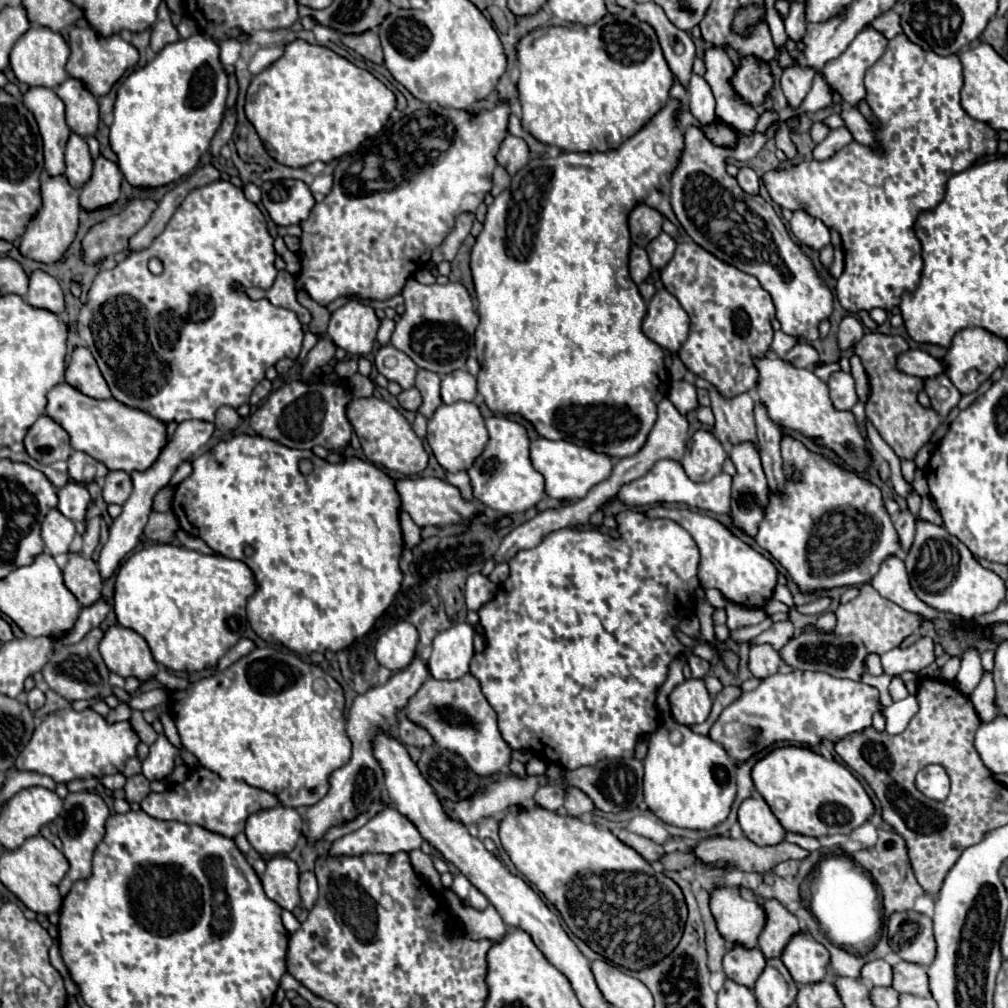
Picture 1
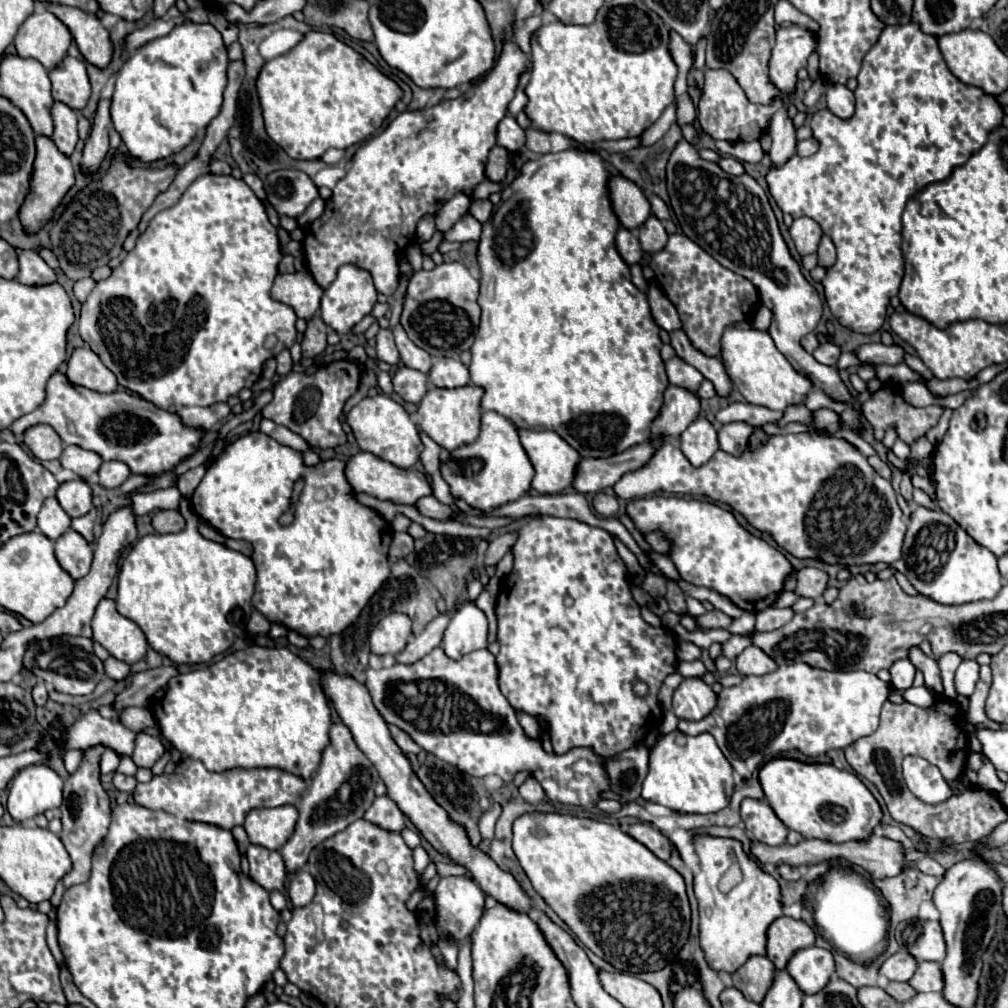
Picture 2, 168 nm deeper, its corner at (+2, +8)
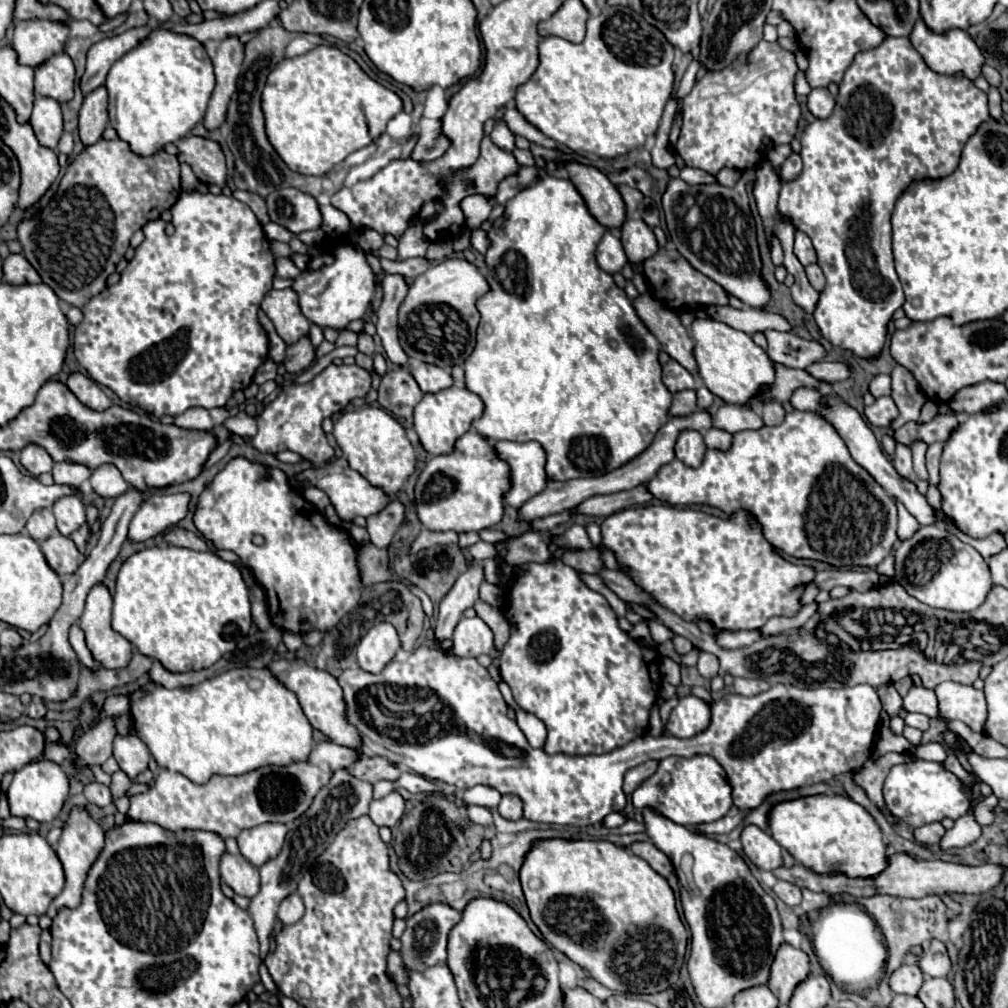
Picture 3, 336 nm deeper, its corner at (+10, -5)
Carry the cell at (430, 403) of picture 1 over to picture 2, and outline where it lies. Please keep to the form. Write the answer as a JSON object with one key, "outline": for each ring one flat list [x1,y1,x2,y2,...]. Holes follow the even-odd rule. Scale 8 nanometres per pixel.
{"outline":[[398,324,394,328,394,338,396,338,396,346,398,346,398,352,400,352,400,358,404,362,404,366,408,368,414,368,414,370,420,370,422,374,430,374,430,368,432,368,432,358,426,350,414,346,410,342,410,338,406,336,406,332,402,330,402,326]]}

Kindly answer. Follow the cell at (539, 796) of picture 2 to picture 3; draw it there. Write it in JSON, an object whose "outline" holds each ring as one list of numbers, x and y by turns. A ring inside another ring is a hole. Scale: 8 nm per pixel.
{"outline":[[502,795,498,813,504,819,514,819,514,821,522,819,522,801,518,801,518,797,514,797,514,795]]}

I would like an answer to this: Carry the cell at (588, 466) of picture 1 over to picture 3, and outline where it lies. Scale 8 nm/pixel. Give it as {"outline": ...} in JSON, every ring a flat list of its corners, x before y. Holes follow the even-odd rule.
{"outline":[[492,441,490,445,494,447,494,453,510,467,512,487,504,493,504,503,518,509,522,501,528,501,534,493,540,493,546,487,546,453,536,441]]}

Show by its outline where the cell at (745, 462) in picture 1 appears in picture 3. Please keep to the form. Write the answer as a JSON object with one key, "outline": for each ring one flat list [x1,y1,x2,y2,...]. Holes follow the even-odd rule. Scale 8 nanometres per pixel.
{"outline":[[712,427,704,435,704,443,710,449,730,449,730,441,732,441,732,435,724,429,718,429,718,427]]}

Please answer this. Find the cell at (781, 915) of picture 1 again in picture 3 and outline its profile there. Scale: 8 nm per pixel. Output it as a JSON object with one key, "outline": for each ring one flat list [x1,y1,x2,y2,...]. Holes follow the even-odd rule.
{"outline":[[782,945,778,949,768,987,778,997,780,1003,788,1003,796,985,800,985,810,975,808,955,802,949,794,949,792,945]]}

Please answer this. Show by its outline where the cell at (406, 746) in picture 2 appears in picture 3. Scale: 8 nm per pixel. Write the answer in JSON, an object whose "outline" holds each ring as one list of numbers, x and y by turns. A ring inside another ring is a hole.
{"outline":[[374,755,358,761,358,765,352,765,350,773,356,779,370,781,370,783,376,783,380,779,396,779,400,775,400,771,392,767,390,761,386,761,386,757,374,757]]}

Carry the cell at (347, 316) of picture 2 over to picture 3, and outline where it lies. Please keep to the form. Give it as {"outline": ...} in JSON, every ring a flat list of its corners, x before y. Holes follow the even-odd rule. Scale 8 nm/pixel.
{"outline":[[340,243,332,249,334,263,324,265,320,269,304,269,294,281,292,289,298,293,302,313,320,327,344,329,350,321,362,319,368,303,374,297,376,275,368,265,368,259,360,247,354,243]]}

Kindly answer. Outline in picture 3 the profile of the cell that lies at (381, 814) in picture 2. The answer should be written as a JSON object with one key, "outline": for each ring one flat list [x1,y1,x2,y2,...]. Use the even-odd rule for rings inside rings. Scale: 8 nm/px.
{"outline":[[392,791,382,799,374,799,370,803,370,813,368,815,372,817,372,821,378,827,394,827,404,815,404,799,402,799,402,795]]}

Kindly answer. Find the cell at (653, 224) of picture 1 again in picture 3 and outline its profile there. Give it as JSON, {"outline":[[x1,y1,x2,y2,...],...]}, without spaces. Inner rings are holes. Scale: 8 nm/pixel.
{"outline":[[568,161,564,167,568,171,568,179,582,195,592,217,596,217,596,221,608,229,620,227,626,217,626,207,618,189,608,181,608,177,596,167,576,161]]}

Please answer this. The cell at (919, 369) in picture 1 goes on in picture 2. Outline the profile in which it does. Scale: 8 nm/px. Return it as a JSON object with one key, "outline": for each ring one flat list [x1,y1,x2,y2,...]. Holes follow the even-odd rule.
{"outline":[[864,344,858,348,858,358,868,364,902,364,904,362,904,348,898,344]]}

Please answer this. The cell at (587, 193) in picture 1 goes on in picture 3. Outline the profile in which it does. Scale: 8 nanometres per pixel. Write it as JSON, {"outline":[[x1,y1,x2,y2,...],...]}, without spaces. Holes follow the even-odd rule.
{"outline":[[552,175,542,177,536,181,534,187,522,189,518,195,514,195,506,203,506,211,502,219,496,223,496,227,488,233,490,235,490,249,486,253,486,265,488,265,488,275,486,279,490,281,490,293,482,299,478,299,478,311,482,315,480,325,478,325,478,339,472,355,464,363,466,371,466,387,476,393,484,401,484,415,472,423,472,427,486,437,488,441,516,441,516,443,526,443,526,441,538,441,542,449,548,455,546,463,546,477,548,481,570,481,578,477,590,477,590,475,604,475,610,473,634,457,638,457,654,439,656,431,670,419,668,409,672,403,672,393,666,389,662,383,662,367,658,363,658,339,642,325,640,317,634,313,634,307,620,289,612,275,604,273,596,265,596,245,606,233,606,227,600,225,590,211,586,211,584,199,580,197,578,189,572,185,570,179,558,179]]}

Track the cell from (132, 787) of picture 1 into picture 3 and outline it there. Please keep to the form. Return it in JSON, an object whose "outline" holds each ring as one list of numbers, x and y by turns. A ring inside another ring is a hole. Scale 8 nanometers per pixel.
{"outline":[[88,783,84,787,84,795,92,805,98,805,98,807,106,807,112,803,110,789,106,785,100,785,100,783]]}

